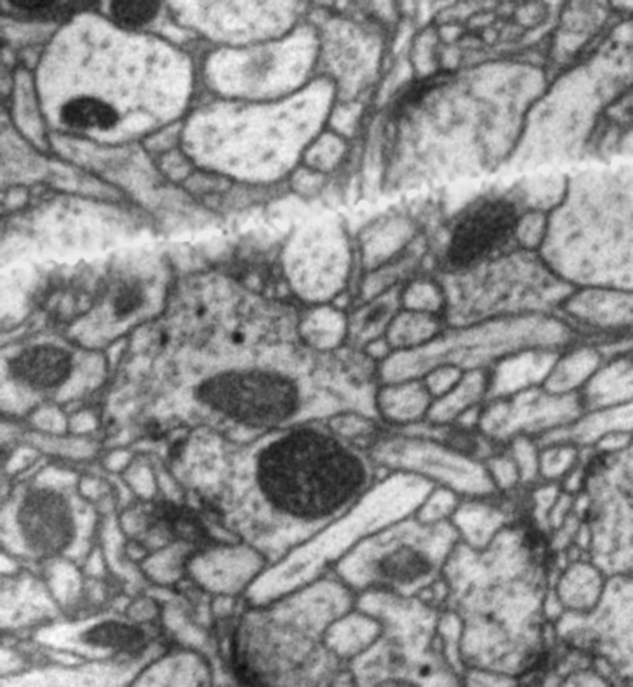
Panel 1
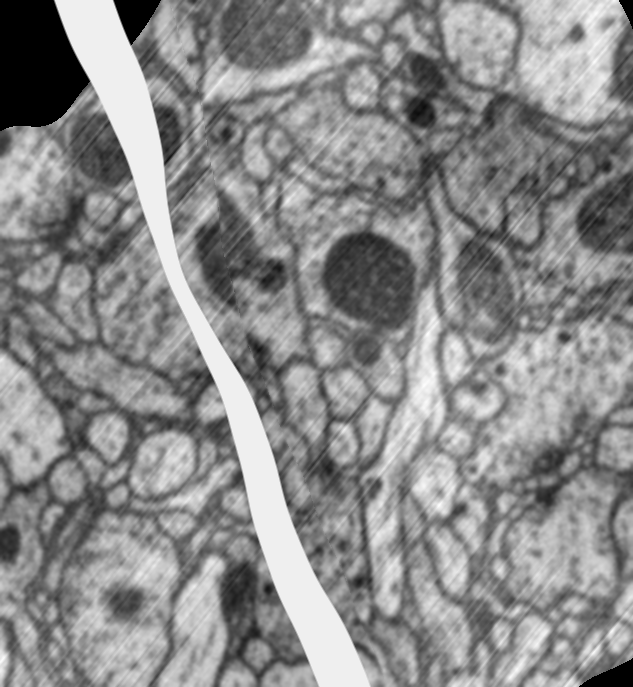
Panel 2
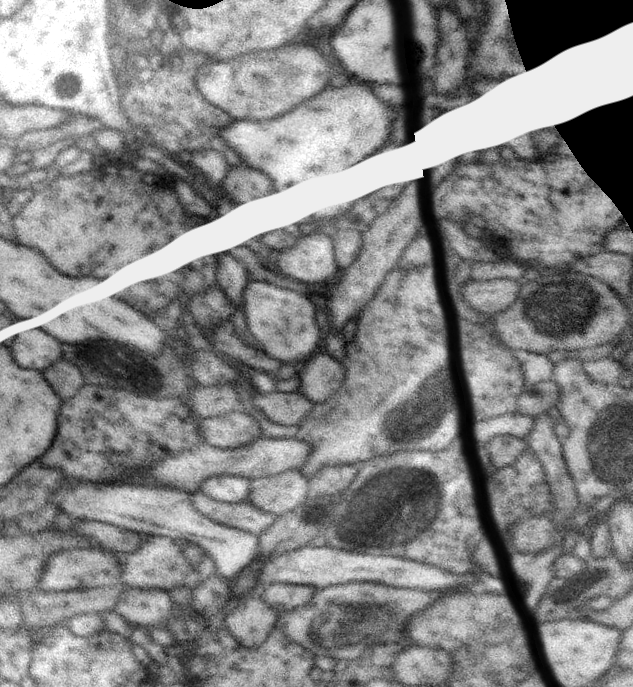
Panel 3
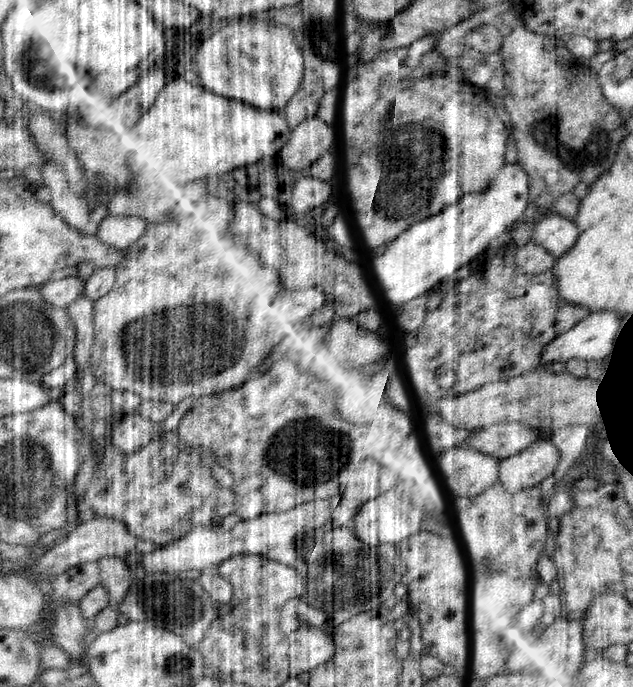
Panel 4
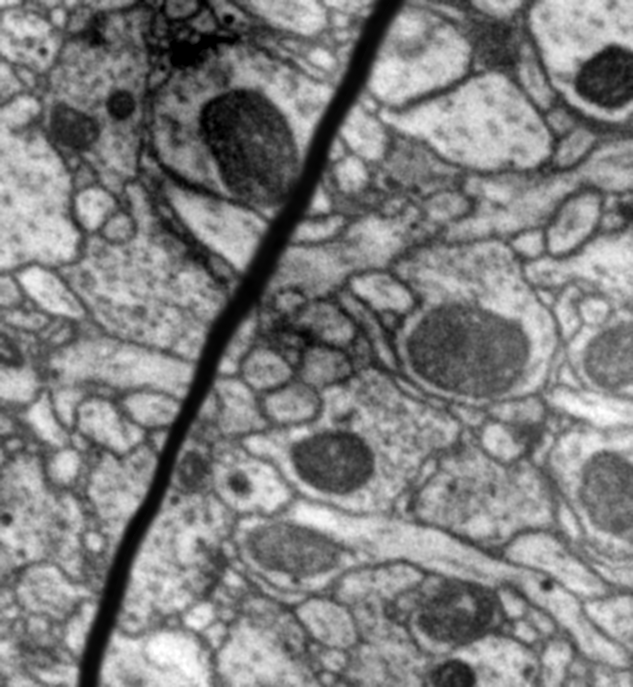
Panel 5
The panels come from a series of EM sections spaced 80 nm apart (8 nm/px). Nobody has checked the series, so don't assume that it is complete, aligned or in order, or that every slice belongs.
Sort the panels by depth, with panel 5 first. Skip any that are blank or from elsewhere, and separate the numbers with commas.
5, 4, 2, 3, 1

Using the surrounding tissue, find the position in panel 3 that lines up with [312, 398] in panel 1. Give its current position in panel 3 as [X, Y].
[358, 444]

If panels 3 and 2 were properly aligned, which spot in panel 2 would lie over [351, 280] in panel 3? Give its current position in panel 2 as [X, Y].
[123, 389]

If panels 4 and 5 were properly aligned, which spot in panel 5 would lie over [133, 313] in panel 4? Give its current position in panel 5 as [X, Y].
[514, 324]

